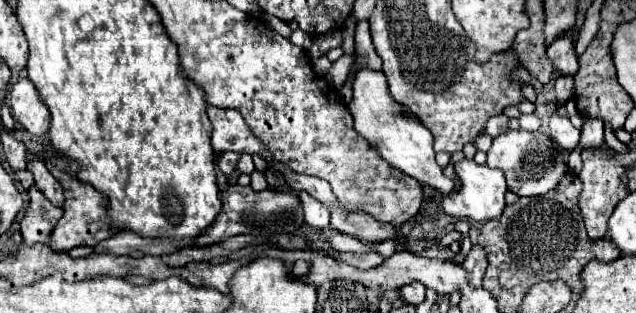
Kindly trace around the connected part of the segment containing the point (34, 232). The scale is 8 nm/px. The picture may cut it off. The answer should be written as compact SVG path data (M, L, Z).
M31 186L29 196L31 196L31 202L25 212L25 218L21 220L23 242L27 246L37 244L37 242L49 244L49 236L55 224L59 222L59 218L63 216L63 210L53 206L35 186Z

